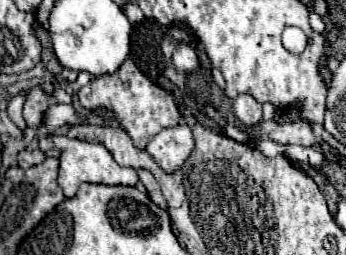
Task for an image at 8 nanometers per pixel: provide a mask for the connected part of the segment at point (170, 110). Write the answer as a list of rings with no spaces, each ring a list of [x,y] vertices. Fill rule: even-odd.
[[[126,59],[116,73],[100,75],[98,79],[84,85],[78,91],[78,99],[80,99],[80,105],[90,111],[98,107],[112,109],[122,129],[132,137],[134,145],[140,149],[144,149],[158,131],[162,131],[164,127],[174,127],[180,121],[180,113],[172,95],[160,89],[158,85],[154,85],[148,77],[144,77],[132,59]]]

